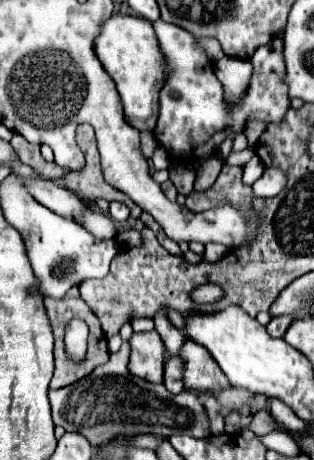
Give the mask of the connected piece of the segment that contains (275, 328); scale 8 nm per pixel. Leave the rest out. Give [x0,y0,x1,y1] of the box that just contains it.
[266,314,294,338]

